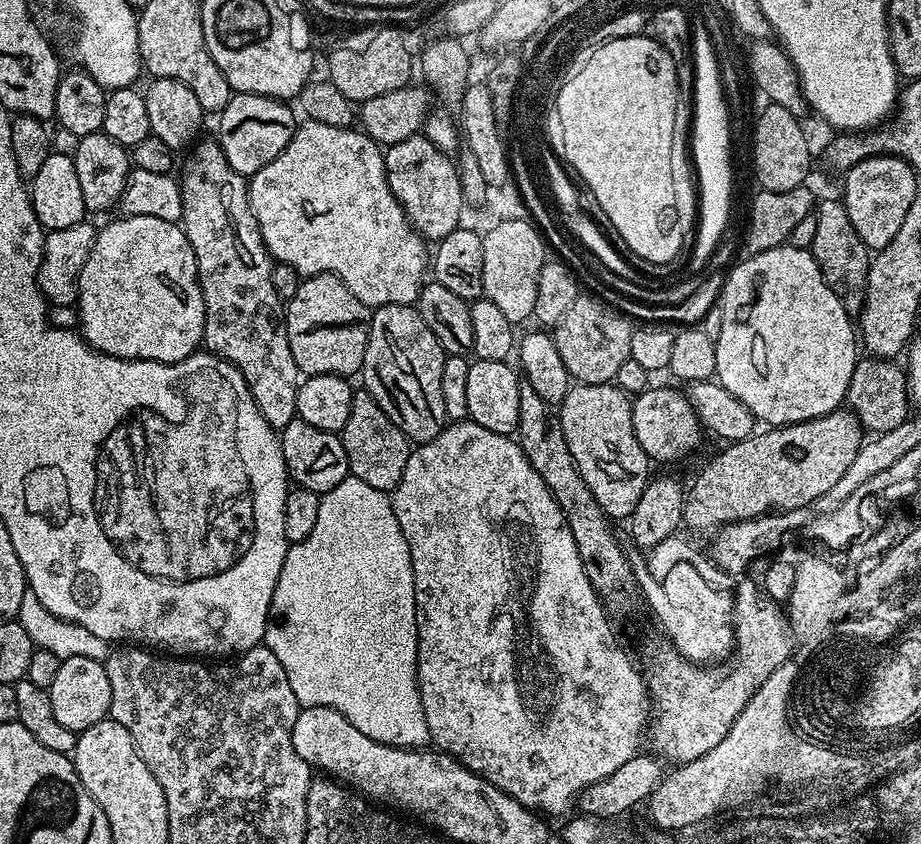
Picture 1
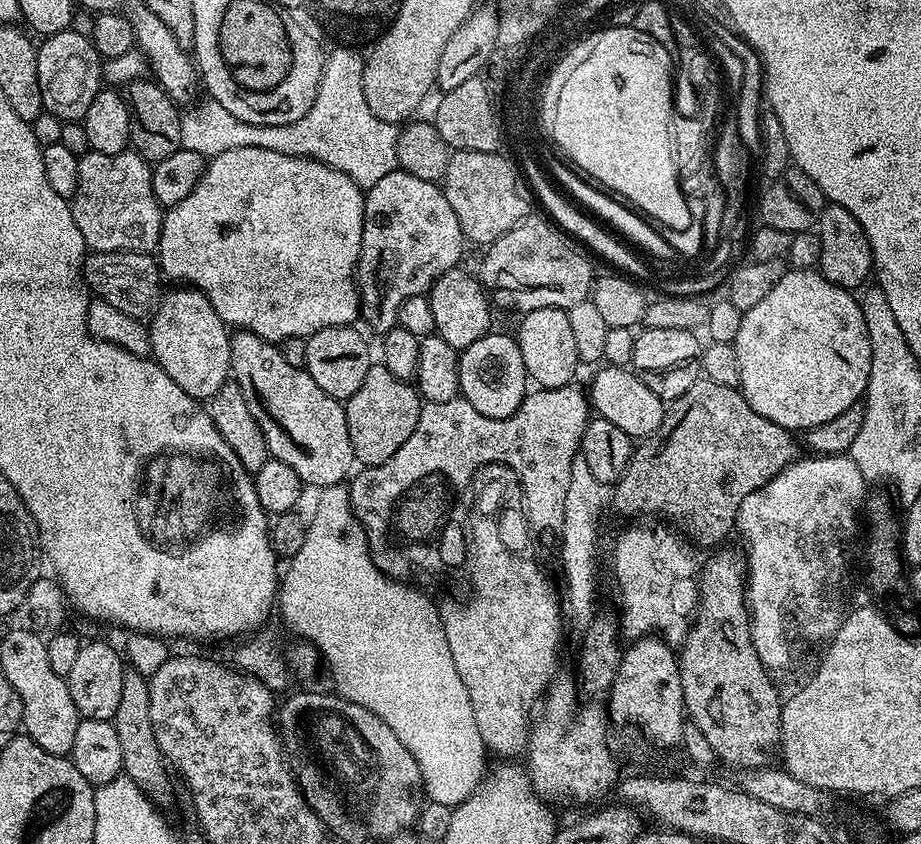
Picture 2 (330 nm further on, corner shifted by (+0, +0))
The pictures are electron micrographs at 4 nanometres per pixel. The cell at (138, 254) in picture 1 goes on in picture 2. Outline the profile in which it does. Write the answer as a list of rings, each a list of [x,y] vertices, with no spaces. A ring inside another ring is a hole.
[[[191,286],[173,288],[176,288],[173,292],[165,291],[163,293],[162,299],[151,313],[150,323],[147,325],[150,356],[159,368],[166,370],[166,374],[170,374],[170,378],[174,378],[174,382],[178,382],[178,386],[182,386],[182,390],[186,390],[186,394],[190,394],[190,398],[207,402],[230,380],[232,370],[230,329],[227,324],[222,322],[222,318],[218,318],[218,310],[214,310],[214,306],[210,306],[210,298],[203,296],[197,288]]]

